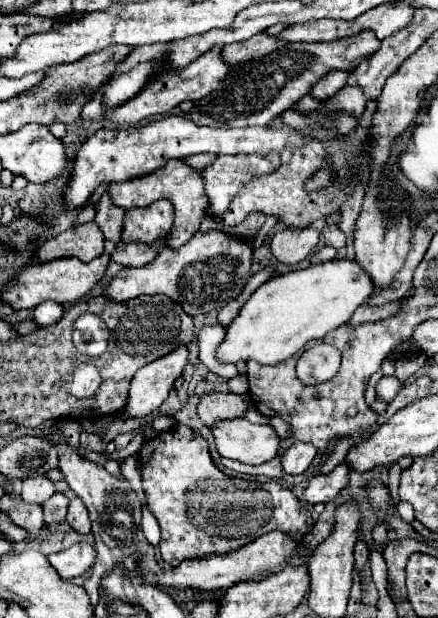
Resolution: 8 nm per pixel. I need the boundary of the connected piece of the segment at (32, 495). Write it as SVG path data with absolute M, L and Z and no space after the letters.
M44 476L24 478L22 480L22 500L30 504L42 504L54 494L54 484Z

